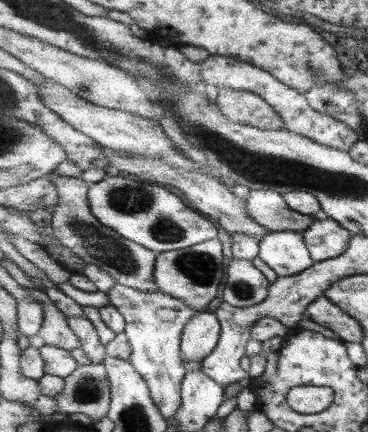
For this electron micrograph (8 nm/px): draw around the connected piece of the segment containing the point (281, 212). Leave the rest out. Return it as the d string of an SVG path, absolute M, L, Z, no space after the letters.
M252 190L252 196L247 201L248 214L262 226L269 228L271 232L292 231L302 233L305 231L316 219L325 217L323 213L320 214L302 214L294 210L288 205L284 195L270 191L270 190Z

